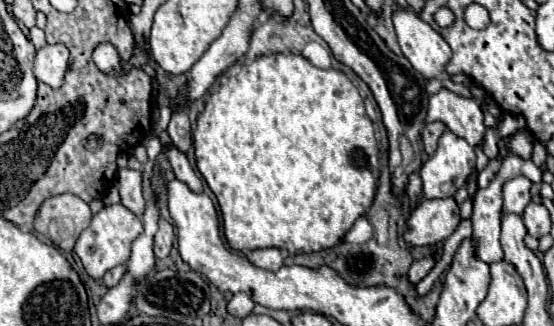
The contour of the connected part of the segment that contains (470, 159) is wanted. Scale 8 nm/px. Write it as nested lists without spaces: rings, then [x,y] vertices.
[[[446,129],[438,141],[438,151],[420,169],[424,197],[438,199],[454,195],[466,183],[466,177],[474,167],[474,149],[464,139]]]

